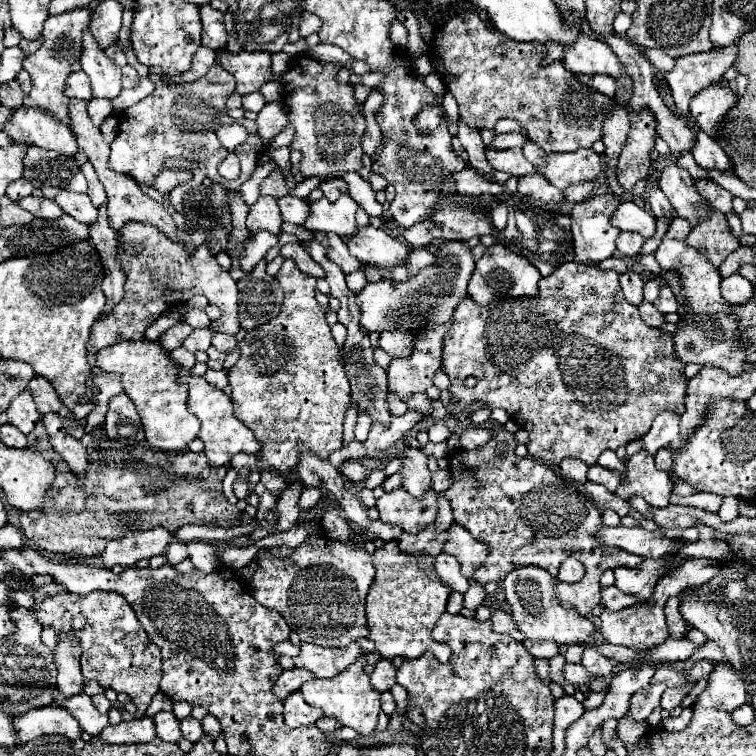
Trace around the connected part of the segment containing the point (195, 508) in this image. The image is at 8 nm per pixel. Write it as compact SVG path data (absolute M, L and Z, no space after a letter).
M39 421L37 427L27 435L27 447L39 451L47 461L55 465L55 479L47 489L45 501L41 509L21 513L21 531L27 543L33 549L49 551L49 553L63 553L67 557L93 557L105 551L105 545L113 539L123 539L127 531L149 531L153 527L165 527L167 531L175 533L181 525L219 525L222 527L240 524L242 511L225 499L221 491L221 481L227 473L225 467L209 465L203 453L185 451L179 455L171 455L165 451L155 451L147 445L121 445L117 441L105 439L89 453L87 471L77 477L67 463L53 451L51 443L47 441L47 433L43 423Z

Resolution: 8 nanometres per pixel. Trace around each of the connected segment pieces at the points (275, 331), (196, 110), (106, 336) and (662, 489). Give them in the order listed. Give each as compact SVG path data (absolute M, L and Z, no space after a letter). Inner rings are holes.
M287 259L277 273L277 281L285 291L281 313L239 341L241 357L229 375L233 411L261 443L261 451L247 459L245 465L233 465L237 469L233 485L237 499L247 497L247 475L251 471L275 467L287 479L289 467L299 461L297 447L301 443L323 459L339 449L343 443L343 419L351 401L349 381L339 363L339 347L331 337L325 313L315 301L315 277L301 273L295 261Z
M215 63L209 73L193 83L181 83L181 85L165 85L157 75L149 73L149 79L155 83L155 91L139 101L137 105L125 109L123 119L119 123L119 133L115 141L111 143L111 169L123 175L131 175L137 181L145 185L153 185L153 179L161 173L161 165L169 157L185 157L189 149L203 147L207 155L203 157L203 163L207 167L207 177L215 183L221 183L225 189L239 189L255 171L257 157L263 151L263 143L257 135L257 123L249 119L231 119L227 115L227 99L235 91L235 77L219 63ZM239 123L247 129L249 137L243 141L243 145L235 147L235 155L241 161L241 175L235 181L227 181L219 175L217 165L227 157L227 149L219 143L215 131L221 125Z
M127 221L117 233L119 255L117 261L125 273L125 293L123 299L111 307L107 315L101 315L93 327L87 341L87 361L89 367L95 367L95 353L107 345L143 339L145 329L171 305L185 303L193 295L205 295L211 305L221 309L221 317L211 325L213 331L237 335L241 331L239 313L237 313L237 283L231 279L229 271L223 271L215 257L209 253L207 245L199 245L197 251L189 253L181 243L171 241L163 231L151 223Z
M639 451L627 463L627 483L623 483L615 493L622 499L639 495L653 507L667 507L671 491L673 485L669 473L655 467L653 455Z

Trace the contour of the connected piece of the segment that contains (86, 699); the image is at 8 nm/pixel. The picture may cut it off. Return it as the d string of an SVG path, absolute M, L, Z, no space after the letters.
M55 687L55 703L63 709L67 709L77 721L79 721L79 727L89 733L89 735L99 735L105 727L107 727L107 715L99 713L95 709L95 705L91 703L91 697L85 695L85 693L79 693L79 695L63 695L59 693L59 689Z

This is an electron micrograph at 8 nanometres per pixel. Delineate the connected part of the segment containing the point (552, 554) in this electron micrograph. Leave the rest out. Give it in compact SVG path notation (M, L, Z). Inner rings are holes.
M499 425L493 429L495 437L483 449L457 449L449 455L453 485L445 491L445 497L451 501L455 523L489 547L487 561L473 573L473 581L481 585L489 581L501 583L503 575L521 567L521 563L535 563L557 577L561 561L575 557L583 563L585 577L577 583L559 581L555 591L565 607L575 607L581 615L589 615L601 600L601 573L613 567L638 567L643 557L627 551L605 553L603 545L593 537L593 531L601 525L601 513L587 499L583 485L563 479L551 467L531 457L517 457L513 433L507 433ZM495 443L505 443L501 457L495 455Z

